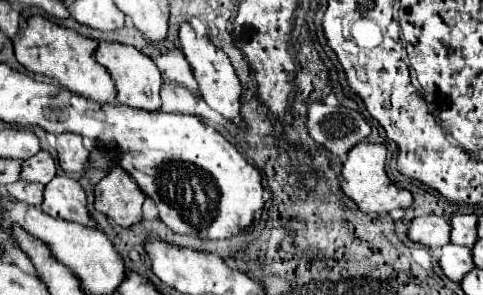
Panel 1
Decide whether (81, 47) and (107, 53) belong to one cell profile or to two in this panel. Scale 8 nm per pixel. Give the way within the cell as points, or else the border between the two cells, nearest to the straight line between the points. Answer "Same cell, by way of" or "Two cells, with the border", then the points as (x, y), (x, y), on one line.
Two cells, with the border (99, 43), (95, 59), (112, 77), (115, 91), (117, 92), (117, 103)

